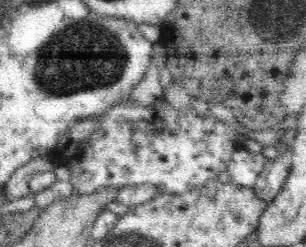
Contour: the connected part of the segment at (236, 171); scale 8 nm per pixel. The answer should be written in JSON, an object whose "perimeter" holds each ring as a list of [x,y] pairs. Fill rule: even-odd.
{"perimeter":[[[239,146],[231,154],[224,176],[238,186],[253,188],[265,161],[262,153],[252,153],[244,146]]]}

